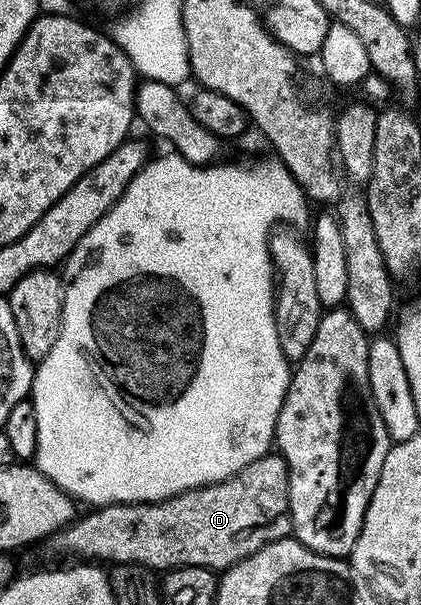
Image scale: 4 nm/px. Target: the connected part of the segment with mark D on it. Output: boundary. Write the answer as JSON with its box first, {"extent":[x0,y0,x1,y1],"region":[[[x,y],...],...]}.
{"extent":[44,451,291,571],"region":[[[271,451],[216,485],[189,489],[167,501],[104,505],[91,508],[88,512],[47,537],[44,548],[58,557],[79,557],[82,563],[110,561],[114,565],[143,565],[155,571],[169,571],[180,565],[191,565],[225,571],[287,532],[291,524],[290,472],[281,453]]]}

